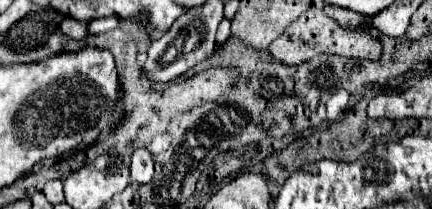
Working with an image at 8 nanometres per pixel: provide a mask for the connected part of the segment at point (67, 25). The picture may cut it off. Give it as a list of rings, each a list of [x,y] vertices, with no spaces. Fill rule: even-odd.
[[[65,18],[65,20],[61,22],[63,34],[67,34],[69,38],[75,38],[75,40],[81,40],[83,36],[87,36],[85,26],[87,26],[85,22],[77,22],[77,20],[73,20],[73,18]]]

